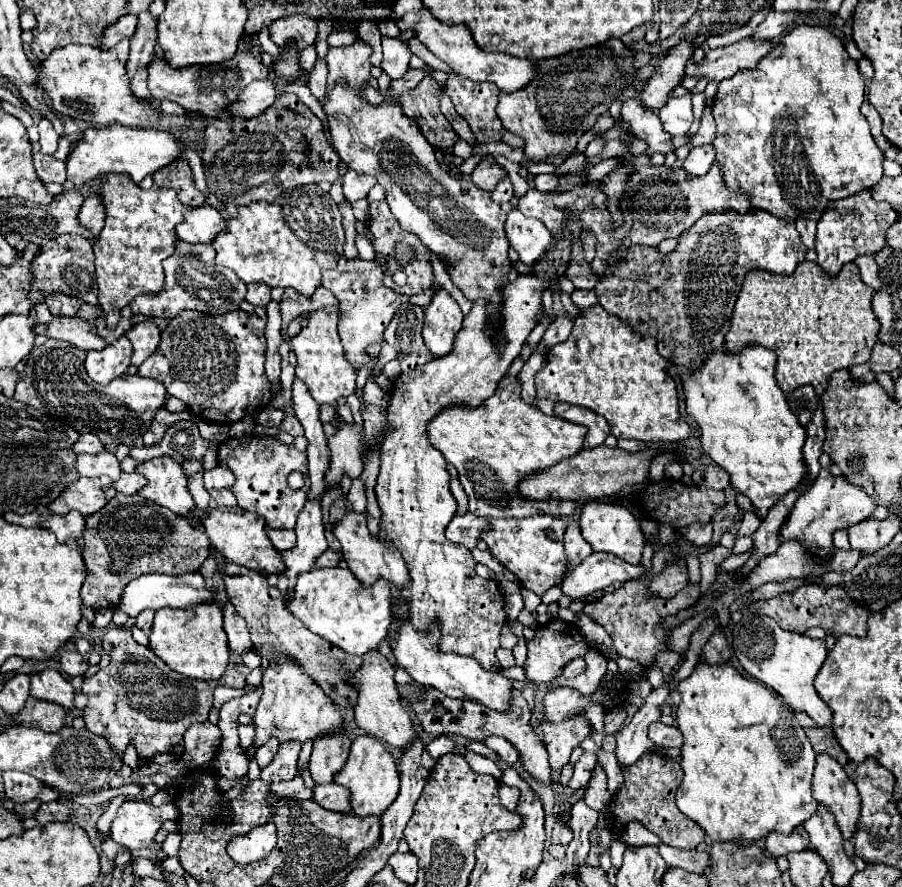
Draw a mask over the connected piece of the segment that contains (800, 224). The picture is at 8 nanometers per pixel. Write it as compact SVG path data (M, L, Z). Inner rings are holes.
M807 216L797 218L795 222L797 222L797 230L799 230L799 234L801 234L803 244L811 250L811 248L815 246L815 228L817 228L817 222L811 220L811 218L807 218Z

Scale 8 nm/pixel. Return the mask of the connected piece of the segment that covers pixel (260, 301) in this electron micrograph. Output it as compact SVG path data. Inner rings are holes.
M263 282L247 284L247 296L245 298L255 306L267 306L271 300L271 288L265 286Z

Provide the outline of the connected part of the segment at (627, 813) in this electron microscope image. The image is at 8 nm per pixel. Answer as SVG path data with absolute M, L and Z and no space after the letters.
M647 752L633 766L627 766L623 770L623 776L623 788L609 802L613 830L621 830L629 820L639 820L647 830L655 832L661 842L675 848L689 850L705 840L705 832L691 818L681 814L675 804L675 792L683 778L679 758L667 758L659 752Z

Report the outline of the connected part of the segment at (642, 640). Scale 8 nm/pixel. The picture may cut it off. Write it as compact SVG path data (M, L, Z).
M647 576L625 582L621 588L607 592L593 602L587 602L583 612L587 612L595 622L599 622L605 628L605 632L613 640L613 648L621 656L637 660L639 664L649 668L653 664L653 656L657 652L665 650L663 642L669 636L669 632L663 630L663 626L661 626L661 618L667 614L677 614L681 608L693 606L697 602L697 598L701 596L701 592L699 592L699 582L687 584L685 590L681 590L681 594L669 598L669 602L661 602L661 598L645 598L645 582L649 582Z

